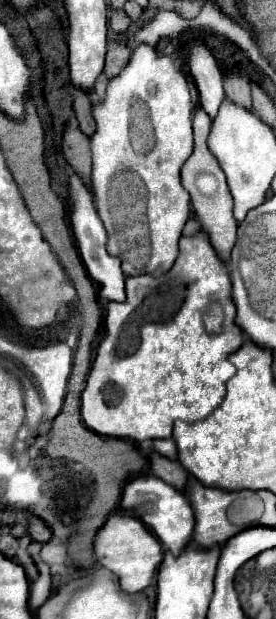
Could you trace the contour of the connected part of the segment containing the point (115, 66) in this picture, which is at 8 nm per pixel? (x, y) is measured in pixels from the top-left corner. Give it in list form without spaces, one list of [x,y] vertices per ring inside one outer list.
[[[109,41],[109,47],[107,47],[107,65],[105,65],[105,77],[107,79],[113,79],[121,73],[121,69],[125,67],[125,63],[129,61],[127,57],[131,55],[129,47],[125,43],[115,43],[115,41]]]

